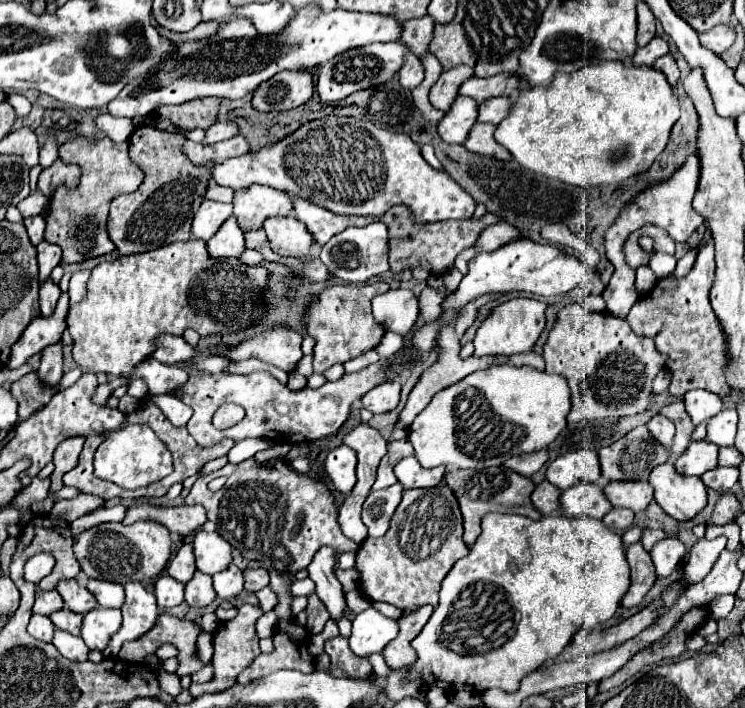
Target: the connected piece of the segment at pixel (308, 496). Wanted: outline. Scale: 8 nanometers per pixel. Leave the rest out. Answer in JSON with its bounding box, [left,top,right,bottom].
[186,459,358,685]

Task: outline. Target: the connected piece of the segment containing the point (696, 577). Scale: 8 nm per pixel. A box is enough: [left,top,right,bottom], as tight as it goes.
[684,537,726,583]

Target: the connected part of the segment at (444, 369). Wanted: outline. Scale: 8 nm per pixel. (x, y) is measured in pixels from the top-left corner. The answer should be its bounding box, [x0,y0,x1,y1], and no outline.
[398,295,544,427]

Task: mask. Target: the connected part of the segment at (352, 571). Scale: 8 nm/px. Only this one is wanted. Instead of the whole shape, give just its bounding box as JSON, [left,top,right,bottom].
[336,565,360,593]

